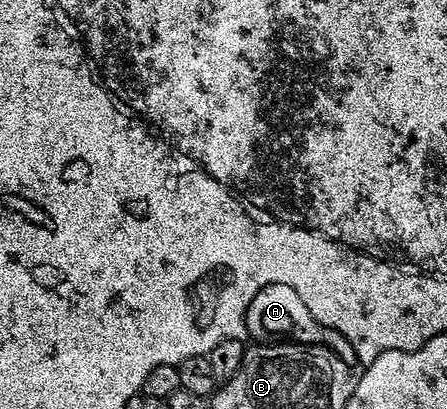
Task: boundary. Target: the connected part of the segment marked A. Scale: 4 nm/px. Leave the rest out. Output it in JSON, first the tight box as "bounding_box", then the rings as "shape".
{"bounding_box":[245,284,358,368],"shape":[[[285,284],[268,285],[267,288],[261,289],[256,293],[255,299],[248,306],[247,316],[245,317],[246,333],[259,342],[267,342],[270,340],[279,340],[281,336],[285,336],[292,343],[301,343],[305,346],[315,346],[324,338],[324,347],[334,354],[340,356],[347,368],[355,366],[358,361],[355,356],[355,350],[351,344],[339,332],[334,329],[324,329],[311,316],[311,312],[307,311],[306,304],[296,295],[293,288]]]}

